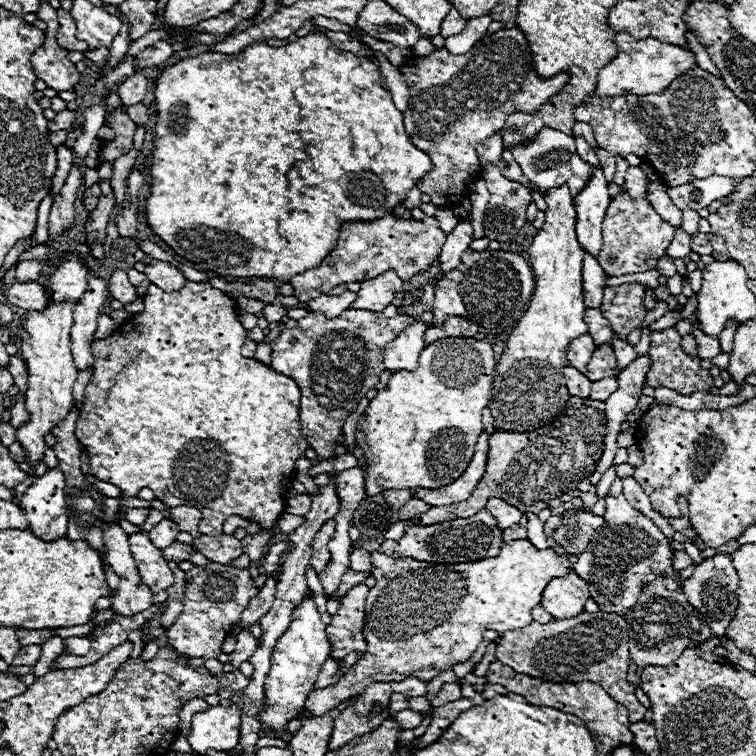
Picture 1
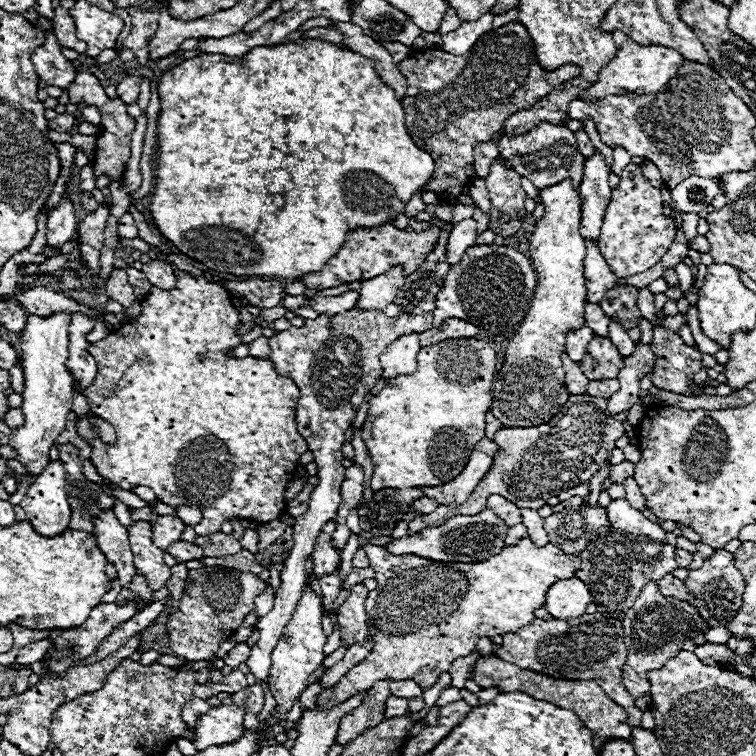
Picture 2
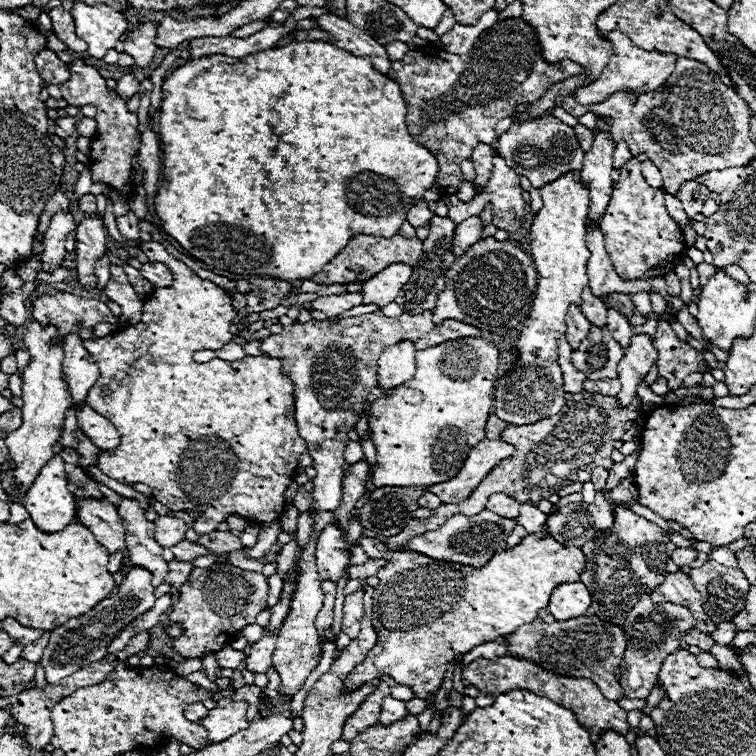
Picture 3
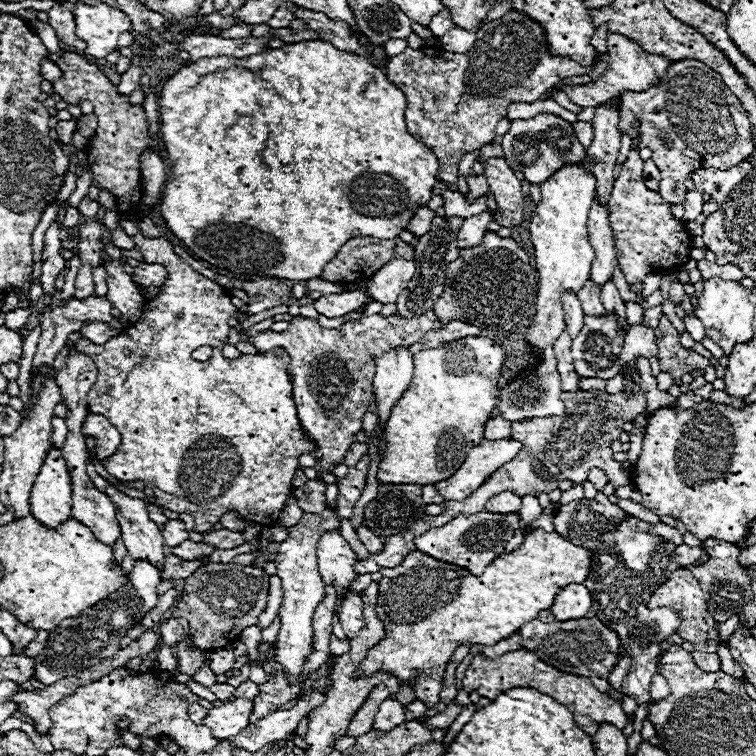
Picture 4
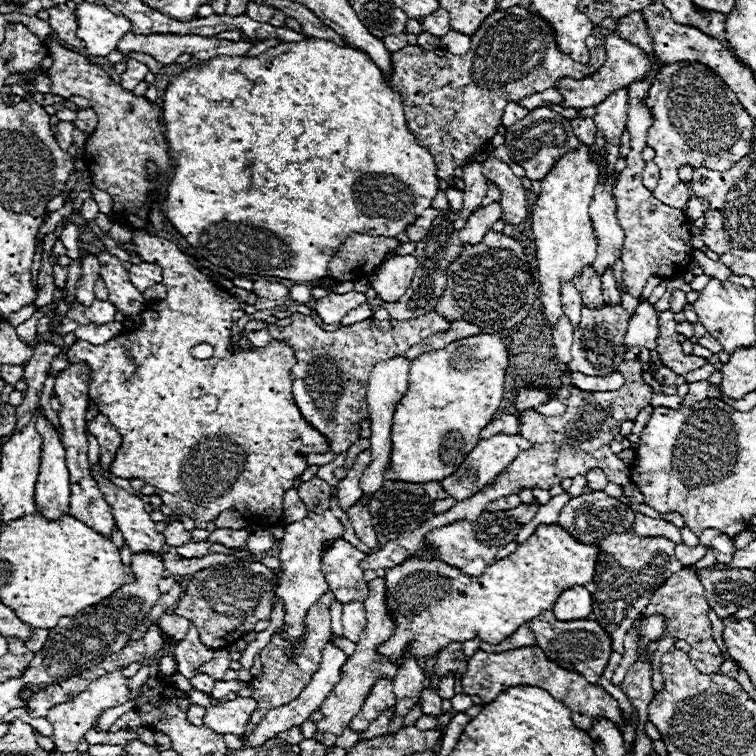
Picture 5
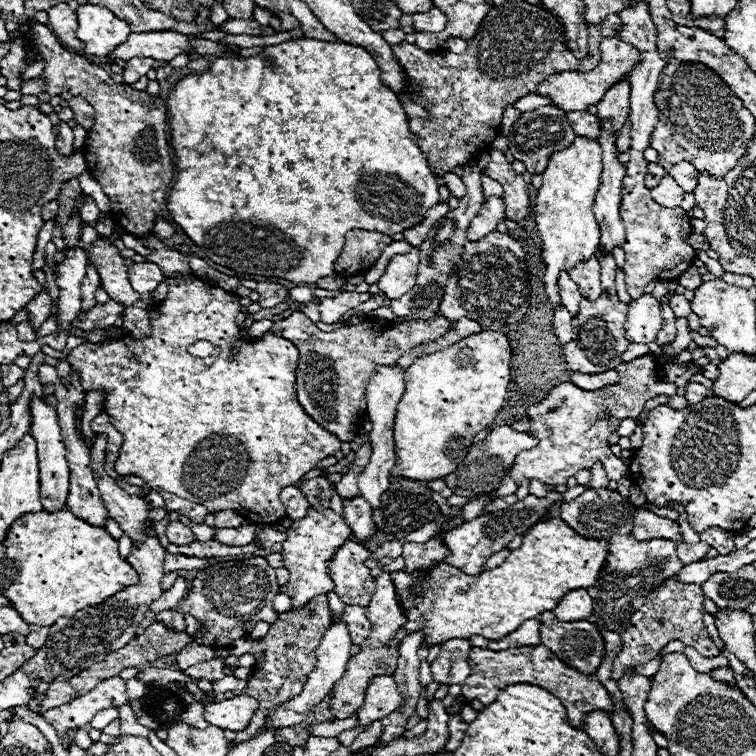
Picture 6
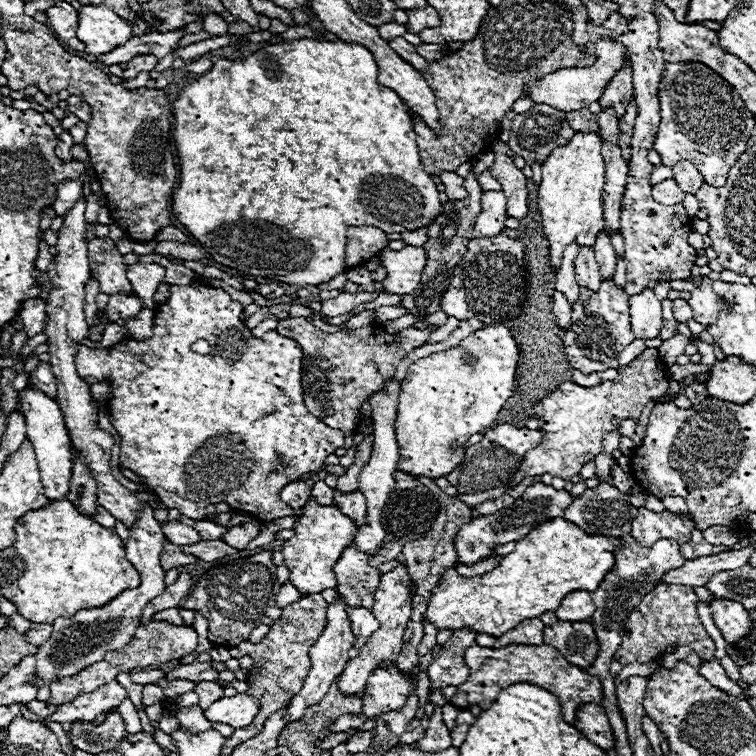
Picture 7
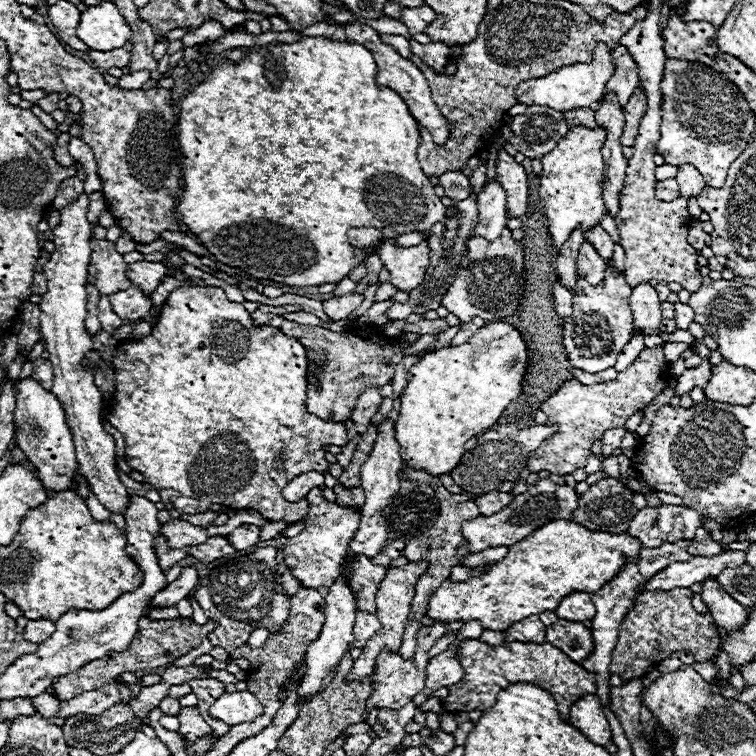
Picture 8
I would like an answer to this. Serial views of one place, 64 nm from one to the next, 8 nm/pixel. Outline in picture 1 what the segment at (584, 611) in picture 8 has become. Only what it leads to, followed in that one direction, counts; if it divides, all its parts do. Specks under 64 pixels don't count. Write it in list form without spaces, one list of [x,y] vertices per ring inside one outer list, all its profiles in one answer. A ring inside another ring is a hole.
[[[568,574],[552,580],[552,584],[544,588],[542,608],[554,618],[572,618],[584,612],[584,604],[588,598],[588,584],[580,576]]]

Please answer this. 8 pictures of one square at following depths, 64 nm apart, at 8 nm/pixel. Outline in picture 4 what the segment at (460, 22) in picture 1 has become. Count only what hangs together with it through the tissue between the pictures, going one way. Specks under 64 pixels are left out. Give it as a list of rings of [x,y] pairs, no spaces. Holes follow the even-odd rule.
[[[444,8],[444,10],[440,10],[436,16],[432,16],[432,20],[430,20],[430,24],[428,24],[428,30],[432,32],[432,36],[440,38],[440,36],[444,36],[452,26],[454,26],[454,24],[452,24],[452,20],[450,20],[450,12],[448,12],[448,8]]]

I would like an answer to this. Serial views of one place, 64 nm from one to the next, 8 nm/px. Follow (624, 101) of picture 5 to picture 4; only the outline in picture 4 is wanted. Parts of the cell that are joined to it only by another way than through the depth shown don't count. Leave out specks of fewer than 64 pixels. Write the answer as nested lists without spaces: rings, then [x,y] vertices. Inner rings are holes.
[[[620,94],[612,100],[596,106],[594,116],[594,142],[586,150],[584,166],[596,176],[596,196],[600,202],[608,202],[614,176],[612,170],[616,166],[616,156],[620,148],[622,132],[618,130],[620,124]]]

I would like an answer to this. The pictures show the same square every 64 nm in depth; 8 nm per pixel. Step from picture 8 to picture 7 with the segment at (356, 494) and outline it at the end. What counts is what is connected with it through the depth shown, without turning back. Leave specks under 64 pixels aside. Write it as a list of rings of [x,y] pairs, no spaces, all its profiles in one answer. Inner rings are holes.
[[[334,488],[334,504],[348,516],[352,516],[352,520],[356,520],[356,524],[360,526],[366,518],[366,498],[362,492],[340,492]]]

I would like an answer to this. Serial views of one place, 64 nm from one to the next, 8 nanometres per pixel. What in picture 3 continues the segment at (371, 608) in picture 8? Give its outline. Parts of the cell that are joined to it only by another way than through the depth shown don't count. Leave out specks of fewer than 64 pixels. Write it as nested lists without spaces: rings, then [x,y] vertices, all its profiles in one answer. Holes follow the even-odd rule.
[[[328,526],[324,532],[320,532],[316,544],[316,562],[322,580],[338,582],[342,578],[344,570],[350,566],[350,552],[340,528]]]

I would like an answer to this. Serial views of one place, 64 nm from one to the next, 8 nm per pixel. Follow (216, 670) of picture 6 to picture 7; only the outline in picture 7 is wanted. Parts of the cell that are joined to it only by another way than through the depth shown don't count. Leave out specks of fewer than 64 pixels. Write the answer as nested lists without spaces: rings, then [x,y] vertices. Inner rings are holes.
[[[194,662],[188,666],[176,666],[166,674],[166,680],[192,680],[192,682],[200,682],[200,680],[216,680],[218,672],[208,664],[208,662]]]

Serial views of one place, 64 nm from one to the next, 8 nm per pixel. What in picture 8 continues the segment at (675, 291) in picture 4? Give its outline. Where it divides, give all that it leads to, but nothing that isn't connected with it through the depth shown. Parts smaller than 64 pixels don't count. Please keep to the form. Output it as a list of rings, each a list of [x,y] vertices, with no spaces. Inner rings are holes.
[[[676,302],[676,304],[674,304],[674,312],[676,312],[676,316],[674,316],[676,326],[678,326],[680,330],[688,330],[688,326],[694,322],[694,312],[692,312],[692,308],[690,308],[688,304]]]

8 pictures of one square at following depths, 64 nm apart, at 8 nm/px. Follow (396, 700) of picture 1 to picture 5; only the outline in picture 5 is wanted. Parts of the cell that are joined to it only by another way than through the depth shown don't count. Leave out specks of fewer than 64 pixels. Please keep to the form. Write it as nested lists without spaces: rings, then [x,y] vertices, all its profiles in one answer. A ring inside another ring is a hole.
[[[392,710],[386,712],[386,714],[382,714],[382,716],[378,716],[378,718],[368,726],[368,730],[362,734],[362,740],[370,740],[370,738],[378,738],[378,736],[388,734],[388,720],[390,720],[390,716],[392,716]]]

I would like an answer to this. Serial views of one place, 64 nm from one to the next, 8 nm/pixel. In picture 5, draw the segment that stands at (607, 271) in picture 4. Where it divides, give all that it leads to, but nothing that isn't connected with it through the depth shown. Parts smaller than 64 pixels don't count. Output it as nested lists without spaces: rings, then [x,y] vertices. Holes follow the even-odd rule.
[[[612,174],[608,180],[600,176],[600,182],[594,192],[594,200],[590,204],[590,218],[598,238],[598,256],[592,266],[596,268],[598,276],[616,262],[624,244],[624,230],[616,220],[616,200],[612,192],[616,180],[618,174]]]

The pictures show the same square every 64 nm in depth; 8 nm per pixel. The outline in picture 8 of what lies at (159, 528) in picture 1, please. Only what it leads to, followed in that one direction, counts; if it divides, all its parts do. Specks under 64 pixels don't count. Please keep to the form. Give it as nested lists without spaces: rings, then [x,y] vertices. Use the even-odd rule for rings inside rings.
[[[170,520],[162,524],[162,534],[168,538],[170,548],[188,548],[188,546],[198,546],[208,540],[206,526],[194,526],[186,520]]]

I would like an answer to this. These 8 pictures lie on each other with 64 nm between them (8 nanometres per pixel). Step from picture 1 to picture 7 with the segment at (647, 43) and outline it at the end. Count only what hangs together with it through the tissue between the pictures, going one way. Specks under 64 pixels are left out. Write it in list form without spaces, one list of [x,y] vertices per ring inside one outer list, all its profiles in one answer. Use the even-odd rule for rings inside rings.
[[[598,40],[596,42],[596,62],[588,68],[560,68],[558,72],[552,72],[540,80],[528,82],[524,90],[524,98],[530,98],[536,104],[548,104],[552,108],[558,108],[562,112],[572,112],[580,108],[588,108],[592,102],[600,100],[608,80],[620,70],[624,64],[624,58],[628,58],[628,50],[610,40]]]

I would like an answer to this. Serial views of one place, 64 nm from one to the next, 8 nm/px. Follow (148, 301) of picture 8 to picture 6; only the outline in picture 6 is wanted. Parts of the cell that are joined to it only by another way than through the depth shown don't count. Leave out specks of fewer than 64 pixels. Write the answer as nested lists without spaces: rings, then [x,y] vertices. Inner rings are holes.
[[[108,300],[106,304],[96,304],[90,312],[82,312],[80,320],[76,320],[76,326],[86,332],[96,332],[106,326],[114,326],[116,320],[124,316],[124,312],[126,312],[124,304],[116,300]]]

